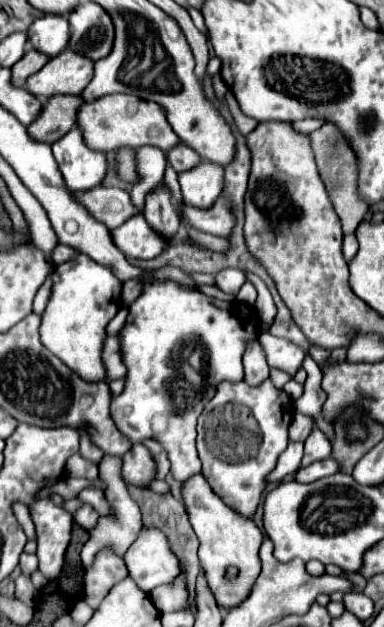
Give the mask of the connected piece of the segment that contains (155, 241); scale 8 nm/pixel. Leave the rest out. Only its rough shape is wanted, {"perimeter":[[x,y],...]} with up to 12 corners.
{"perimeter":[[142,214],[110,230],[128,258],[154,258],[168,244]]}

